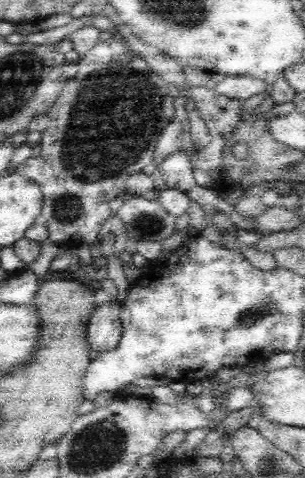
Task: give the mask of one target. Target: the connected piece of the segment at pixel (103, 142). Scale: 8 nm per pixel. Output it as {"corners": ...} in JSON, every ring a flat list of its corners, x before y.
{"corners":[[101,32,98,43,89,49,84,55,79,57,77,61,77,72,74,77,68,79,65,83,61,94,56,98,54,105,45,113,48,119,47,128,41,133,41,154,38,158,28,158,24,163,21,163,16,169,16,174,20,174,28,179,34,180,42,190,42,209,39,217,46,225,48,230,48,240,56,245,76,249,79,245,87,245,95,254,98,241,98,232,103,227,104,223,110,217,114,217,114,212,110,209,110,201,117,195,124,195,125,181,130,174,140,172,144,167,148,167,153,161,155,147,157,146,158,136,162,129,166,127,170,121,176,119,174,112,174,99,176,99,176,91,173,85,166,83,160,75,146,64,146,60,139,54,132,51,127,51,126,44,118,36,109,34,108,32]]}

